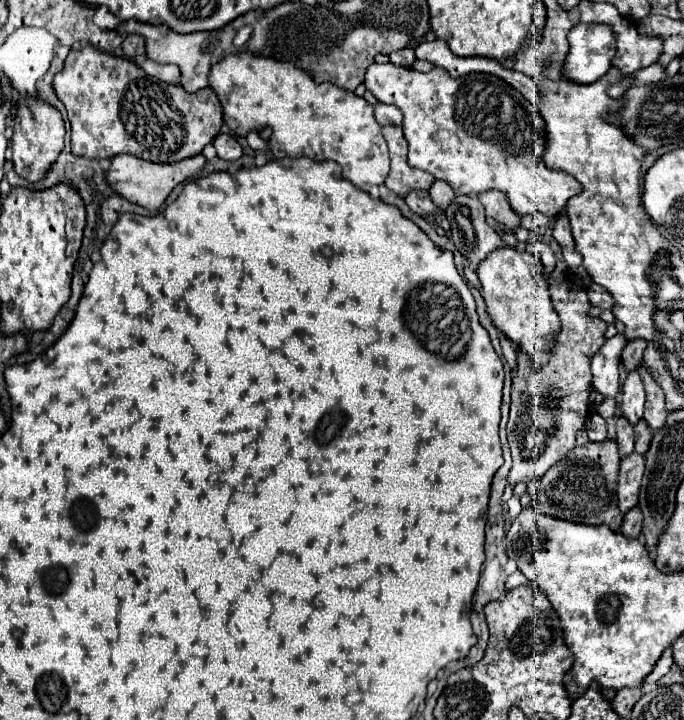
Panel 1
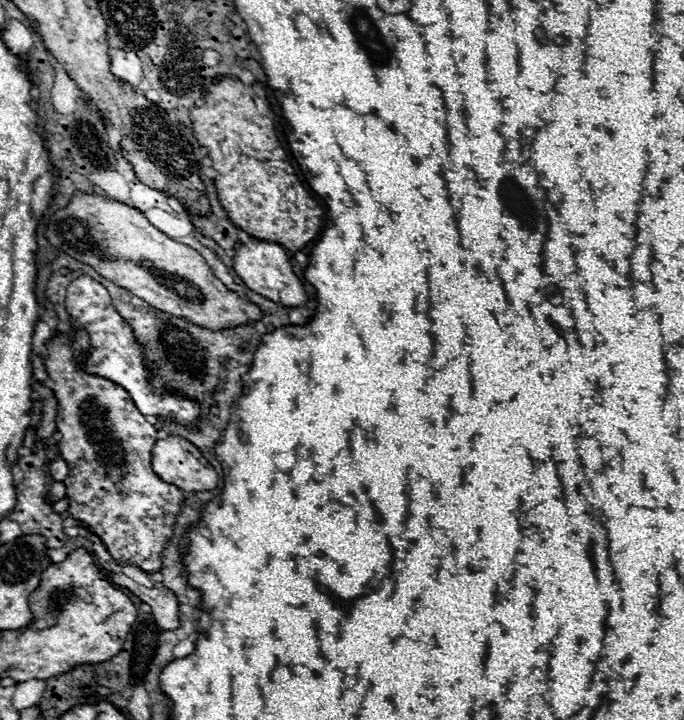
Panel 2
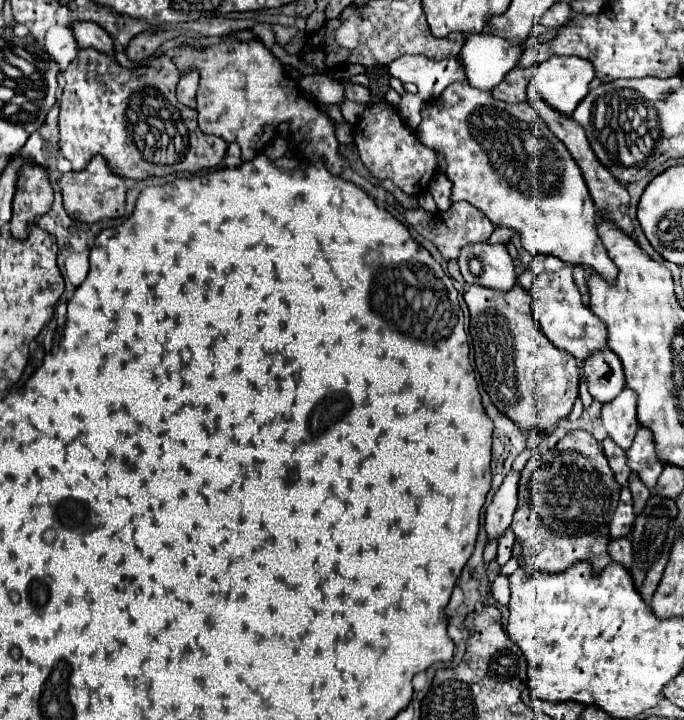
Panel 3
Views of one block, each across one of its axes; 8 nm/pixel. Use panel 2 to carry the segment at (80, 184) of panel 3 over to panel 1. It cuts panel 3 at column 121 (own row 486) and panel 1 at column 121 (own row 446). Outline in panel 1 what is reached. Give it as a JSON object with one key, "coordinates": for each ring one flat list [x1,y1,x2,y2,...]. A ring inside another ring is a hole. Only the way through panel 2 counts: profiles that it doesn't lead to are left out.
{"coordinates":[[120,154,120,156,114,156,112,160,112,166,106,170,106,182,108,186,120,194,122,198,126,198,128,202,132,204,138,204,150,212,156,212,164,200,168,198,168,194,184,180,192,178,196,172,200,172,206,164,204,156,198,154,198,156,192,156,192,158,184,158,176,164,154,164,154,162,148,162,148,160,142,160,142,158,136,158,136,156,128,156,128,154]]}

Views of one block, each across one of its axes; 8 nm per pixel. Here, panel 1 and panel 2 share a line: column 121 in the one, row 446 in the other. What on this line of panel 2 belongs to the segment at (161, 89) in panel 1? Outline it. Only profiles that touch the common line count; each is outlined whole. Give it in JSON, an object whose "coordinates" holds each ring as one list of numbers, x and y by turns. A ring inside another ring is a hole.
{"coordinates":[[84,330,76,332,74,342,70,342,68,332,64,336,54,334,46,342,48,356,44,356,44,366,48,376,52,378,52,392,58,400,58,420,56,428,60,432,58,454,68,462,68,476,64,480,68,512,74,520,96,532,100,540,106,544,108,554,114,560,124,560,124,564,134,564,144,572,160,572,162,570,162,552,166,550,168,540,174,534,176,516,180,514,180,504,184,502,184,494,174,484,162,482,152,470,152,448,156,444,156,428,146,420,144,414,134,406,132,398,124,388,104,380,102,376,92,376,84,372,80,360,90,350,88,336]]}

